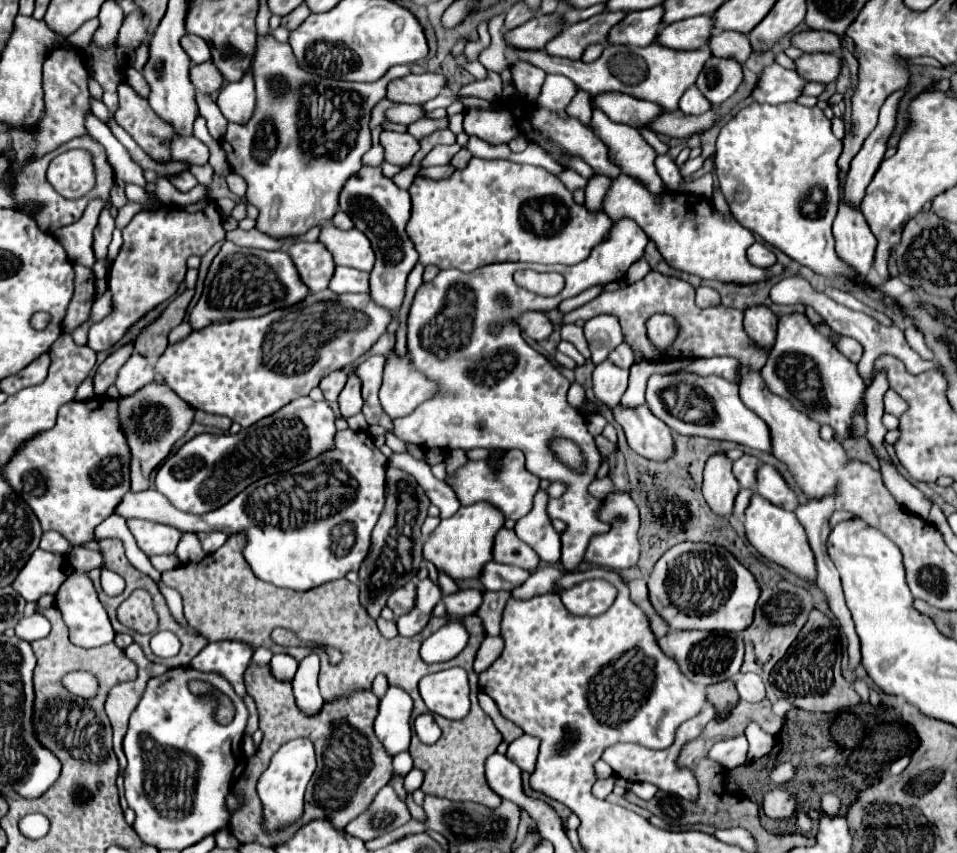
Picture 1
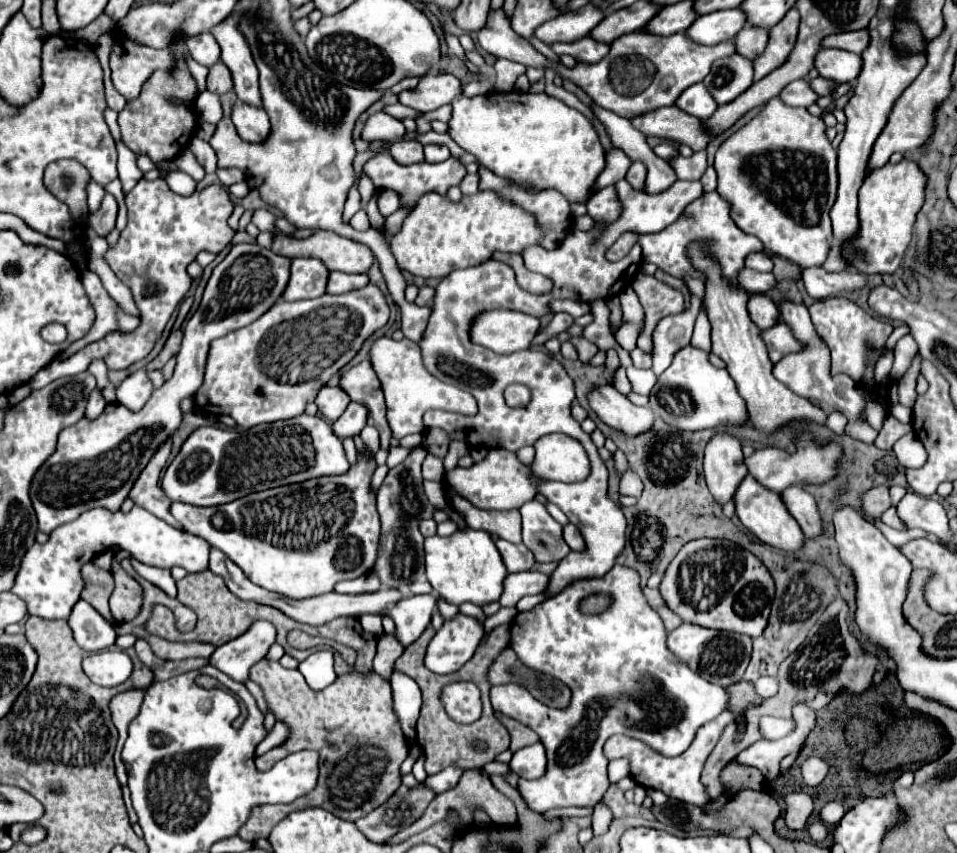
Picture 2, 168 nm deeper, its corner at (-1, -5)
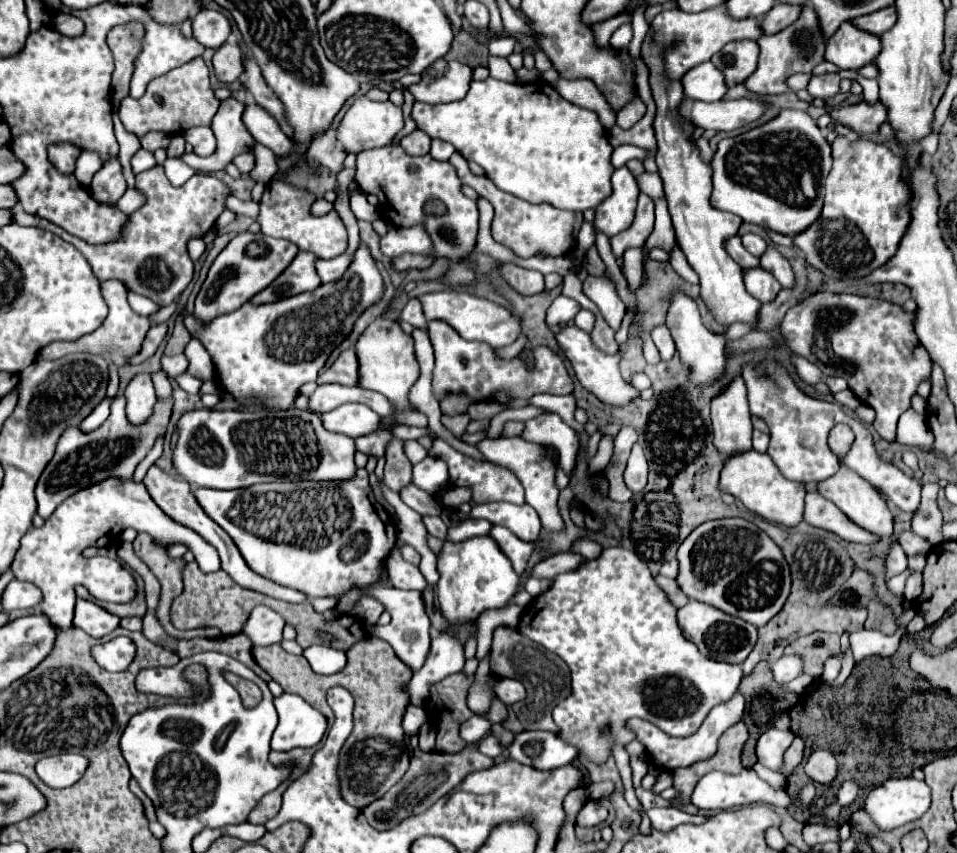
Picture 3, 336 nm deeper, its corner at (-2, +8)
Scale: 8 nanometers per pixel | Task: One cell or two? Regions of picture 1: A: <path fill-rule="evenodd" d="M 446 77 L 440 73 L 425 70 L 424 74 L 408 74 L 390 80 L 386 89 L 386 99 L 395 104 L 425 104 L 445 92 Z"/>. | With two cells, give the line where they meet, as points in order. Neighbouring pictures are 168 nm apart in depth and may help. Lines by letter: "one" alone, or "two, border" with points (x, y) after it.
A: one

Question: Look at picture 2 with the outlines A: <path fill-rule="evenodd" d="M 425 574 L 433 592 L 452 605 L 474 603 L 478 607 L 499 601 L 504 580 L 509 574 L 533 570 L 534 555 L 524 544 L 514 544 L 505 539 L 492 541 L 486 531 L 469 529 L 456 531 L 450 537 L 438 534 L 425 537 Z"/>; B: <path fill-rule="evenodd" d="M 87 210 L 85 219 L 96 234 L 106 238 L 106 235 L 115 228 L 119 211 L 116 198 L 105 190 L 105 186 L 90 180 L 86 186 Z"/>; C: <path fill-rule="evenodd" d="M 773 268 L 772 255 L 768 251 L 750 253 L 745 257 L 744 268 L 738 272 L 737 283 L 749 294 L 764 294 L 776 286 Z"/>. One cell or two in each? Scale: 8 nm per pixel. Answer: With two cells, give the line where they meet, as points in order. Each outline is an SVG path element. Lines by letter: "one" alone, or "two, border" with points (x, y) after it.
A: two, border (495, 542), (495, 547), (509, 573)
B: two, border (106, 191), (97, 209), (88, 213)
C: two, border (745, 266), (758, 271), (771, 272)

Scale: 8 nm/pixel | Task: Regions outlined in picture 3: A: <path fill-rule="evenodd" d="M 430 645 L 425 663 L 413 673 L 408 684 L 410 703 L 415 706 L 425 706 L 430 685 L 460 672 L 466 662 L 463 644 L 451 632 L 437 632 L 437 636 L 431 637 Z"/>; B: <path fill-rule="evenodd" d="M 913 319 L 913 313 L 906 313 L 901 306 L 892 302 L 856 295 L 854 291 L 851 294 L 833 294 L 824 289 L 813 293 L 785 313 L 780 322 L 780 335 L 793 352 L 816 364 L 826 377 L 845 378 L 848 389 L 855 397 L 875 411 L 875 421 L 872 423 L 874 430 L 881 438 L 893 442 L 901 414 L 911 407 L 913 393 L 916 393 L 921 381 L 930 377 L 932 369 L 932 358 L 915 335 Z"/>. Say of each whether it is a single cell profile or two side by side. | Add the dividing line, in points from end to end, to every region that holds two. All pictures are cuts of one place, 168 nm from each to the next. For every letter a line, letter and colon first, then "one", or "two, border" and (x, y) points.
A: one
B: one

